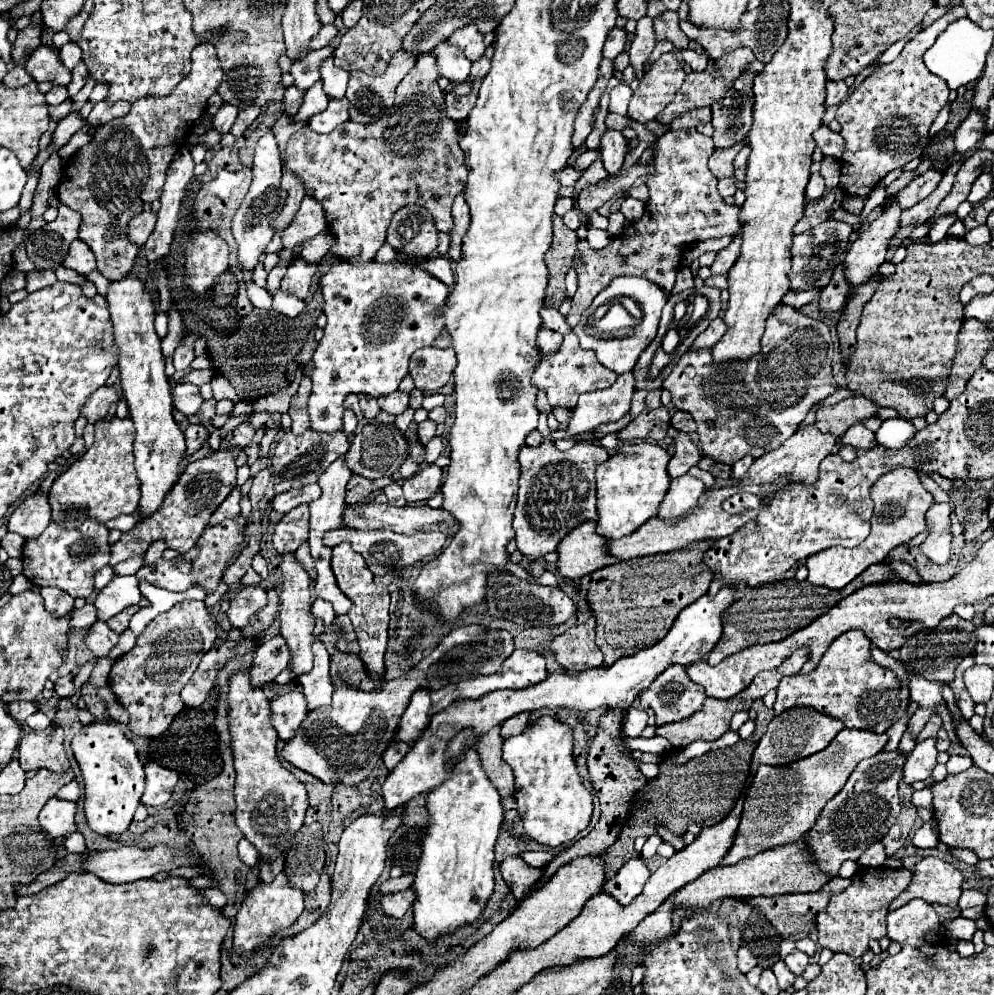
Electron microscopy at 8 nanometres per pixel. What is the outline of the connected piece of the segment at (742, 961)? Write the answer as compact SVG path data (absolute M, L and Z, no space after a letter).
M739 948L739 952L737 952L737 960L739 960L739 970L741 970L743 974L747 974L751 968L757 966L757 958L755 958L753 952L747 950L747 948Z

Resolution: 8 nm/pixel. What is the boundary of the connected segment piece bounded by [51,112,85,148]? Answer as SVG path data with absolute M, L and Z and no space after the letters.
M69 112L69 116L67 118L63 118L59 124L57 124L57 130L53 132L53 148L59 148L59 146L65 146L69 140L71 140L71 136L83 126L85 122L81 122L81 118L79 118L79 114L77 112Z

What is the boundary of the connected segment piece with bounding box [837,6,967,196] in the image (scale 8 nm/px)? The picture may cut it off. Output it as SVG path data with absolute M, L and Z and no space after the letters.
M951 8L931 26L913 34L903 52L891 64L881 64L859 88L837 108L837 122L841 124L841 136L845 140L845 152L841 164L841 188L851 196L867 196L873 186L891 170L905 166L919 158L929 144L929 128L935 122L939 110L947 104L949 88L937 76L925 70L923 54L935 42L935 38L955 20L965 18L965 8Z

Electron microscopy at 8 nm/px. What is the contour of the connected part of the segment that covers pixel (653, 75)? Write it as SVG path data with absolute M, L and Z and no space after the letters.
M669 52L663 54L651 70L646 72L640 80L640 84L633 91L628 115L630 118L647 124L659 116L659 112L673 100L675 92L683 86L685 70L681 62Z

